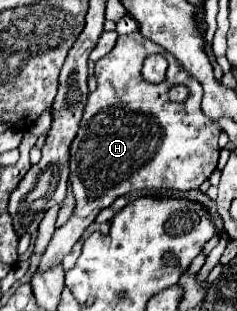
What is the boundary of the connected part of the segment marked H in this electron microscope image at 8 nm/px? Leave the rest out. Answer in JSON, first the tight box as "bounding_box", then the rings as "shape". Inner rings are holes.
{"bounding_box":[38,31,220,271],"shape":[[[140,31],[118,35],[116,47],[96,63],[96,79],[98,79],[98,89],[88,95],[80,131],[70,149],[70,183],[72,183],[74,197],[76,197],[74,215],[68,219],[66,225],[56,229],[52,241],[48,243],[46,253],[40,259],[38,271],[60,265],[62,259],[72,251],[74,243],[80,239],[84,229],[96,219],[100,209],[108,207],[116,197],[128,195],[140,189],[180,189],[180,191],[198,189],[212,175],[218,163],[220,129],[200,109],[202,85],[194,77],[186,75],[180,61],[172,53],[168,53],[160,45],[154,45],[150,39],[142,37]],[[152,53],[160,53],[168,61],[166,79],[162,83],[148,83],[142,77],[142,63]],[[176,83],[184,83],[190,89],[188,101],[174,103],[168,99],[168,89]]]}

